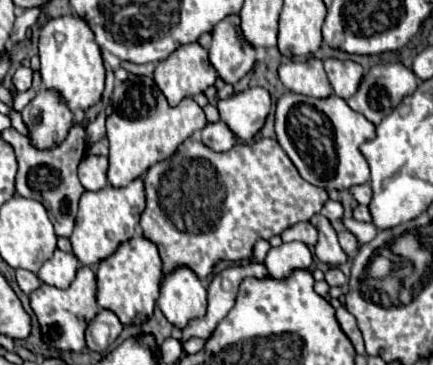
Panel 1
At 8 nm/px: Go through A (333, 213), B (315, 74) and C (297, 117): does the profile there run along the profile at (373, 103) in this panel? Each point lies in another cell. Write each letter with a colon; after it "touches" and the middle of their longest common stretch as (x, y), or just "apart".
A: apart
B: apart
C: touches (359, 112)

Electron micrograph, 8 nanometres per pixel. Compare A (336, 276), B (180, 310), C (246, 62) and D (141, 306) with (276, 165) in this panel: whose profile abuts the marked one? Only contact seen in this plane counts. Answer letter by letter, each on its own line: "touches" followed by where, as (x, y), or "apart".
A: apart
B: touches (187, 267)
C: apart
D: touches (156, 248)

